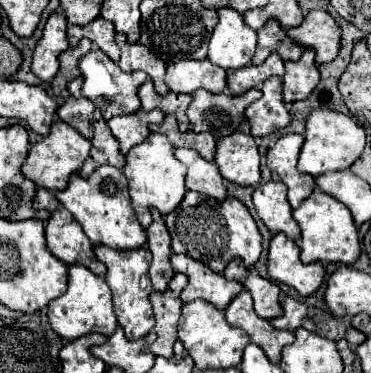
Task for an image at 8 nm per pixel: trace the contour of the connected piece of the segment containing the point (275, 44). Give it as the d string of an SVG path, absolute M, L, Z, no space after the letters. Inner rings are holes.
M272 18L266 22L266 26L258 32L258 48L252 58L252 64L262 64L272 52L278 52L282 60L298 60L302 56L302 46L292 42L284 28Z

